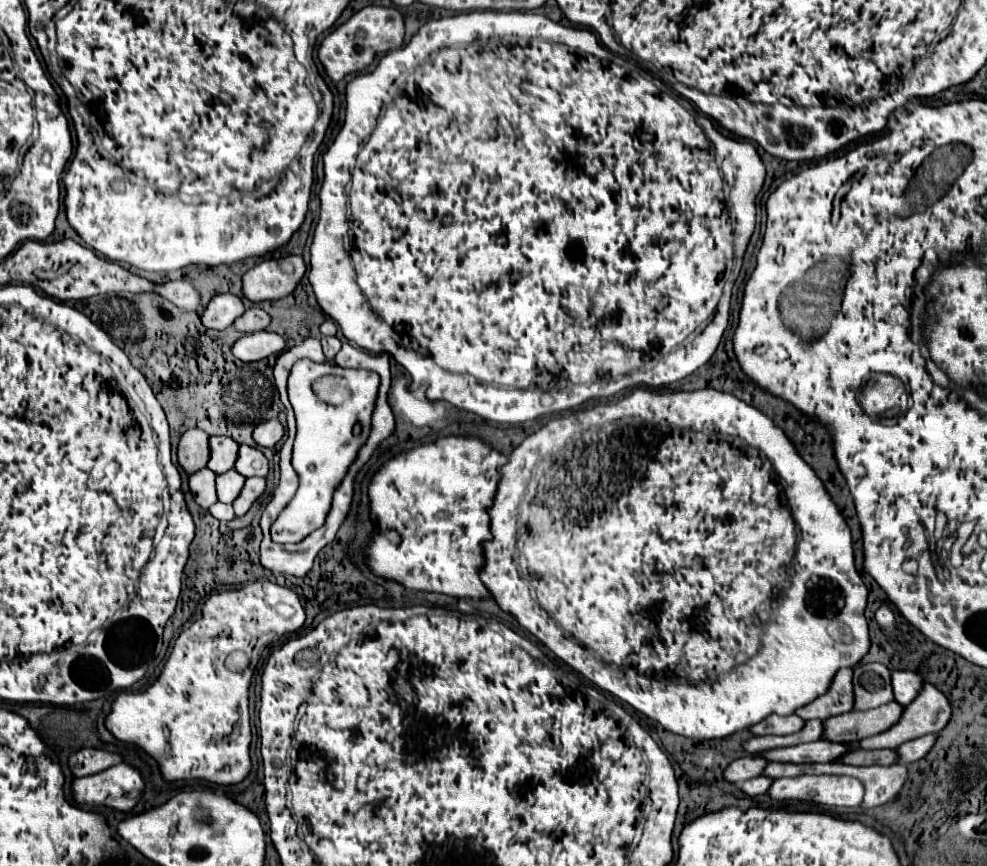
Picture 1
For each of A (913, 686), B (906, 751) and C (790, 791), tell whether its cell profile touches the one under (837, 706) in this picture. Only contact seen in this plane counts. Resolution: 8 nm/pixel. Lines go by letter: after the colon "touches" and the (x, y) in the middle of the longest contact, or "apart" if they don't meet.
A: apart
B: apart
C: apart

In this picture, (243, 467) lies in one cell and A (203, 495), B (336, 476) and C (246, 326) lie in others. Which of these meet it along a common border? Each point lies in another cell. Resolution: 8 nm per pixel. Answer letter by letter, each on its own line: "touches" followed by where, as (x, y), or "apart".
A: apart
B: apart
C: apart

